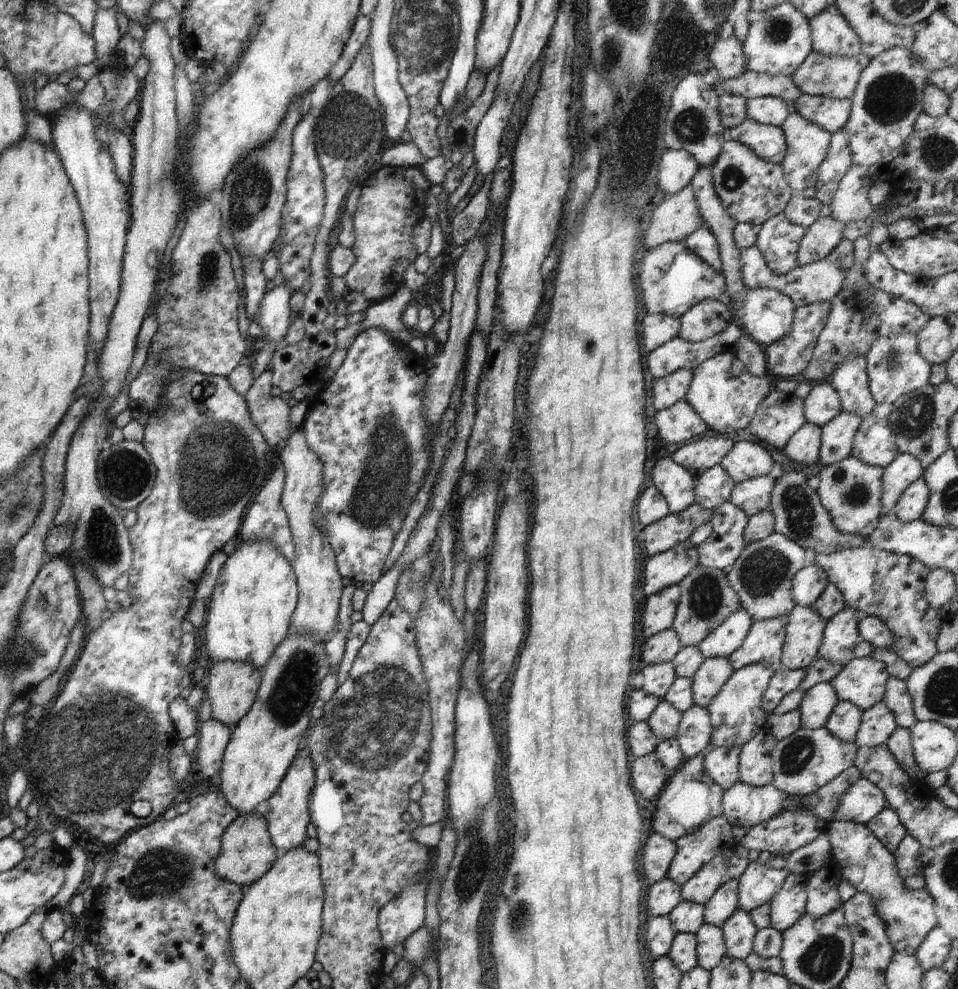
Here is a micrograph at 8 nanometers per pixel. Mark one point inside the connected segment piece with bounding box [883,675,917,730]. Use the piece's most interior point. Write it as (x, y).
(900, 703)

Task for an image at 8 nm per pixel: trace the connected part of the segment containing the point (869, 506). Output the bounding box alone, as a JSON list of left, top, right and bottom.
[817,455,884,537]

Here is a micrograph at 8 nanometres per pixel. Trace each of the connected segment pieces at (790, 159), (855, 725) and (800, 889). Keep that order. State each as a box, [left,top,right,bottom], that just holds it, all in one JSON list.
[[779,111,831,193],[826,701,862,744],[770,873,807,933]]

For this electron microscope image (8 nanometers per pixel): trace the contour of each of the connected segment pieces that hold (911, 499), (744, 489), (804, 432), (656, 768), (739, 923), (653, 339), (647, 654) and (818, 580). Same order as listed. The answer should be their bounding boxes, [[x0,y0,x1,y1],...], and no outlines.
[[892,477,928,524],[730,475,776,517],[782,423,821,464],[630,753,669,802],[721,908,759,960],[644,314,681,353],[642,629,683,665],[792,565,828,606]]

